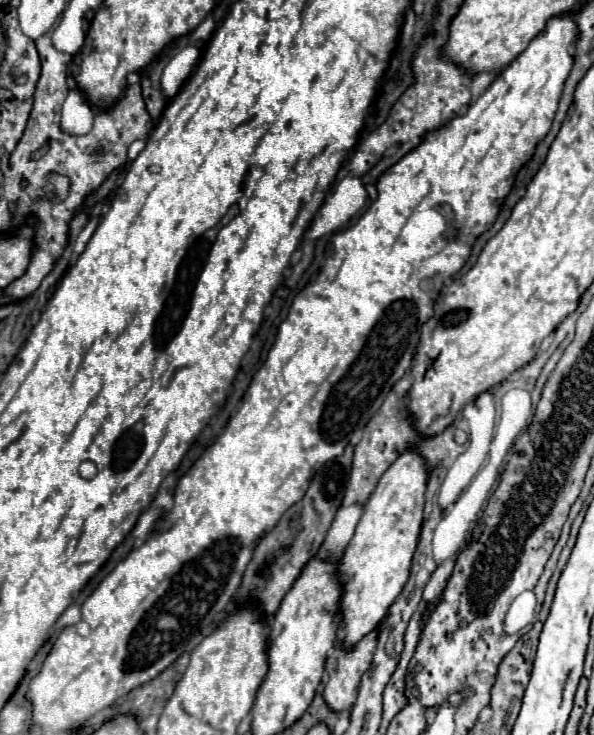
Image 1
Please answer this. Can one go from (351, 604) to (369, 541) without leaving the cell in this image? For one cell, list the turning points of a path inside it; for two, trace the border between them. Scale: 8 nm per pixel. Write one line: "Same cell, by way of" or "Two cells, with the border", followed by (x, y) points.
Same cell, by way of (359, 604), (385, 544)

